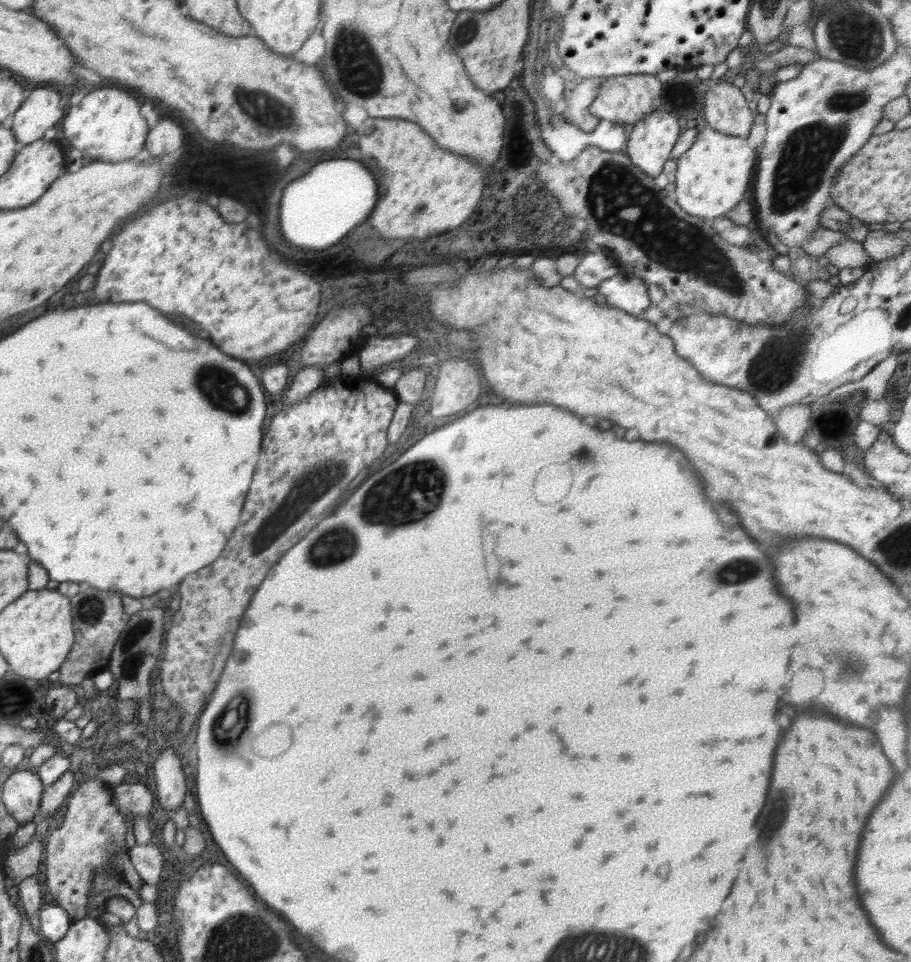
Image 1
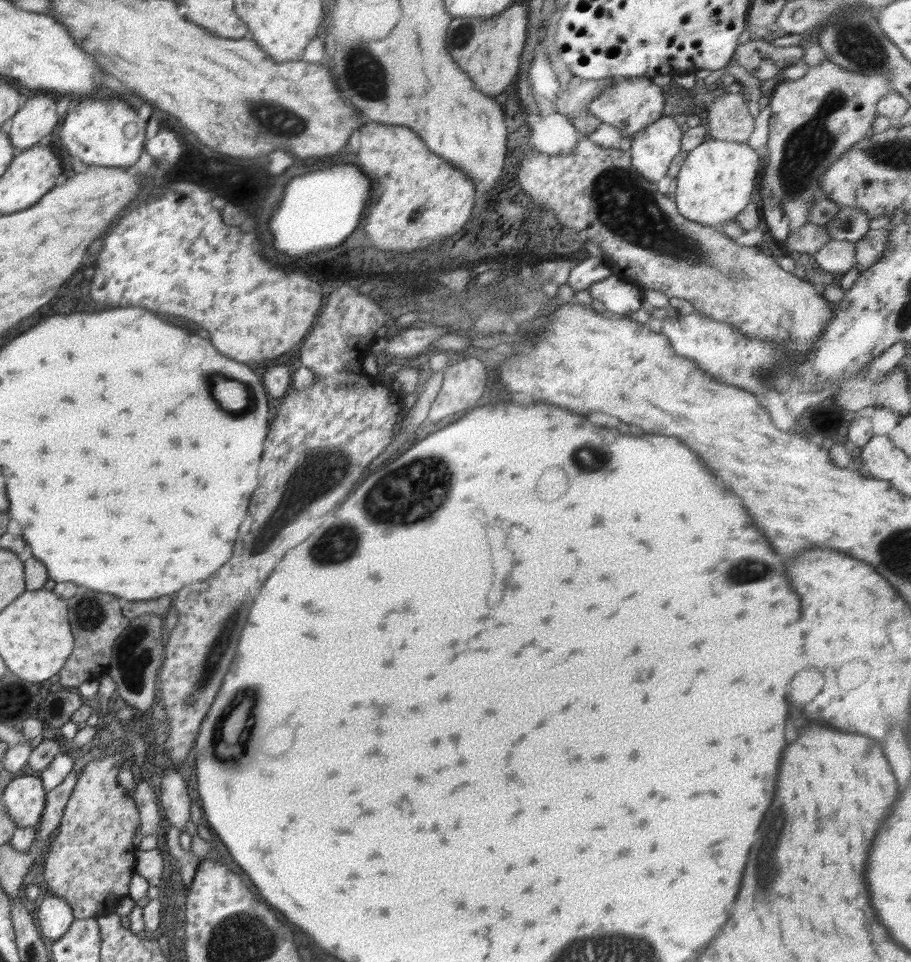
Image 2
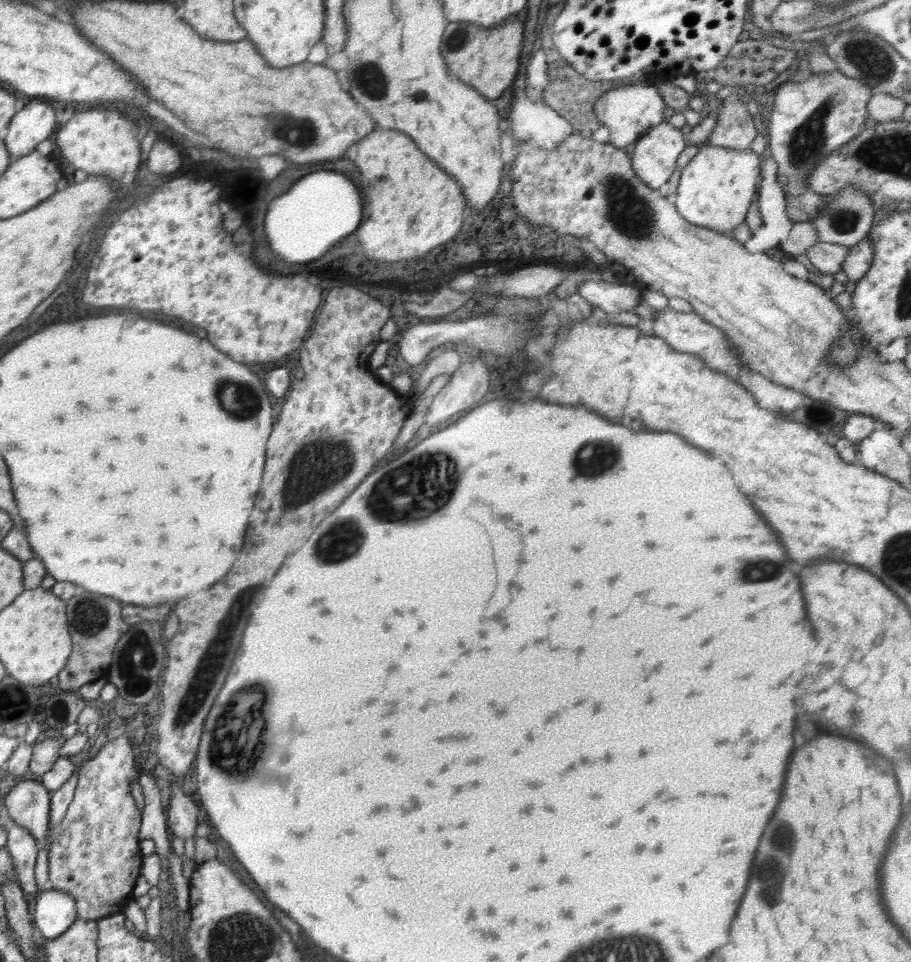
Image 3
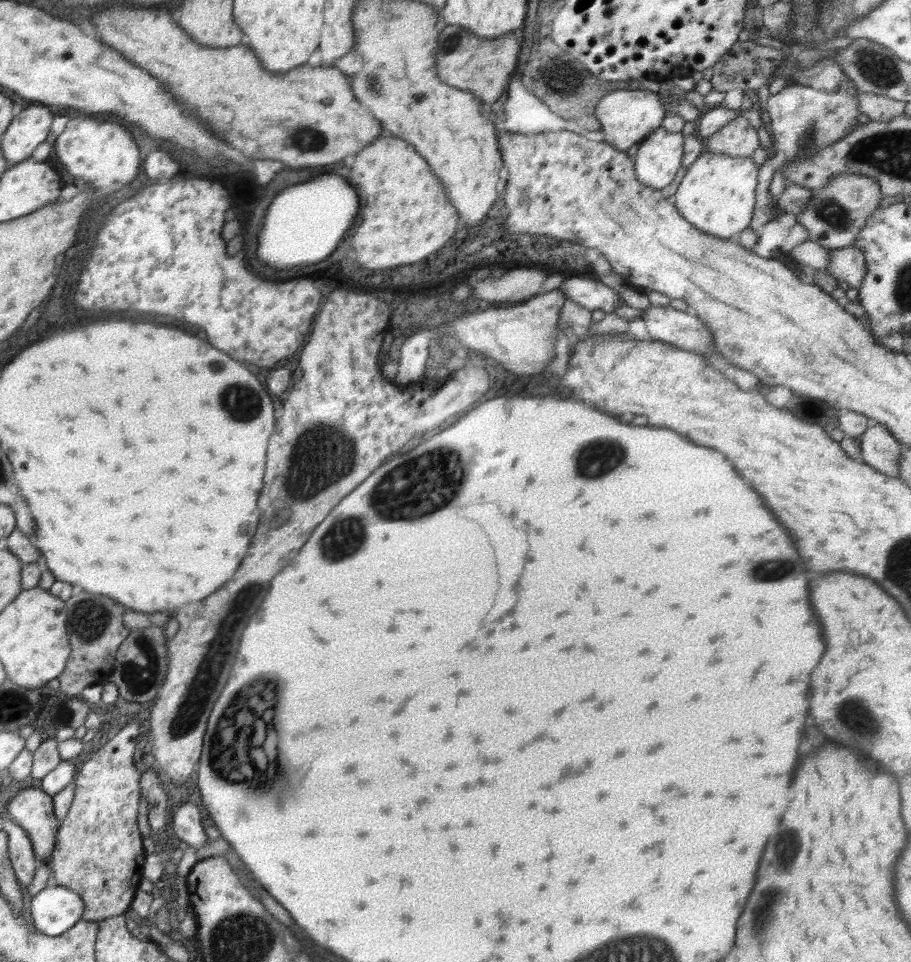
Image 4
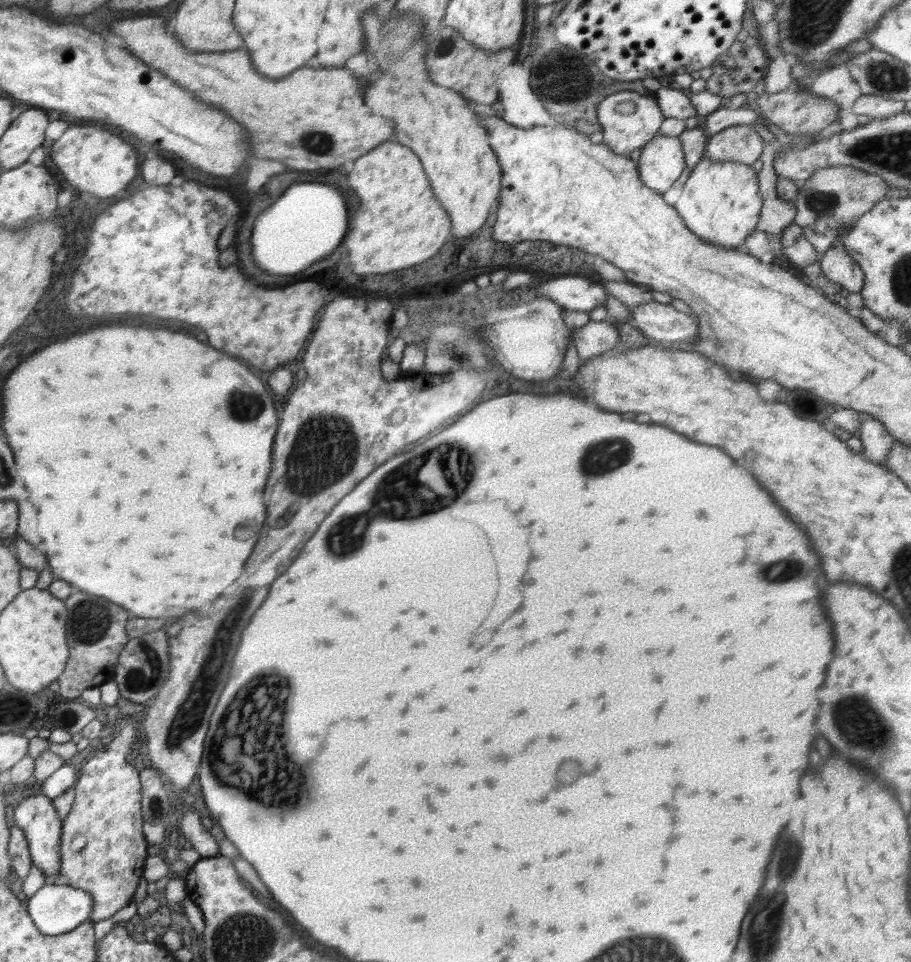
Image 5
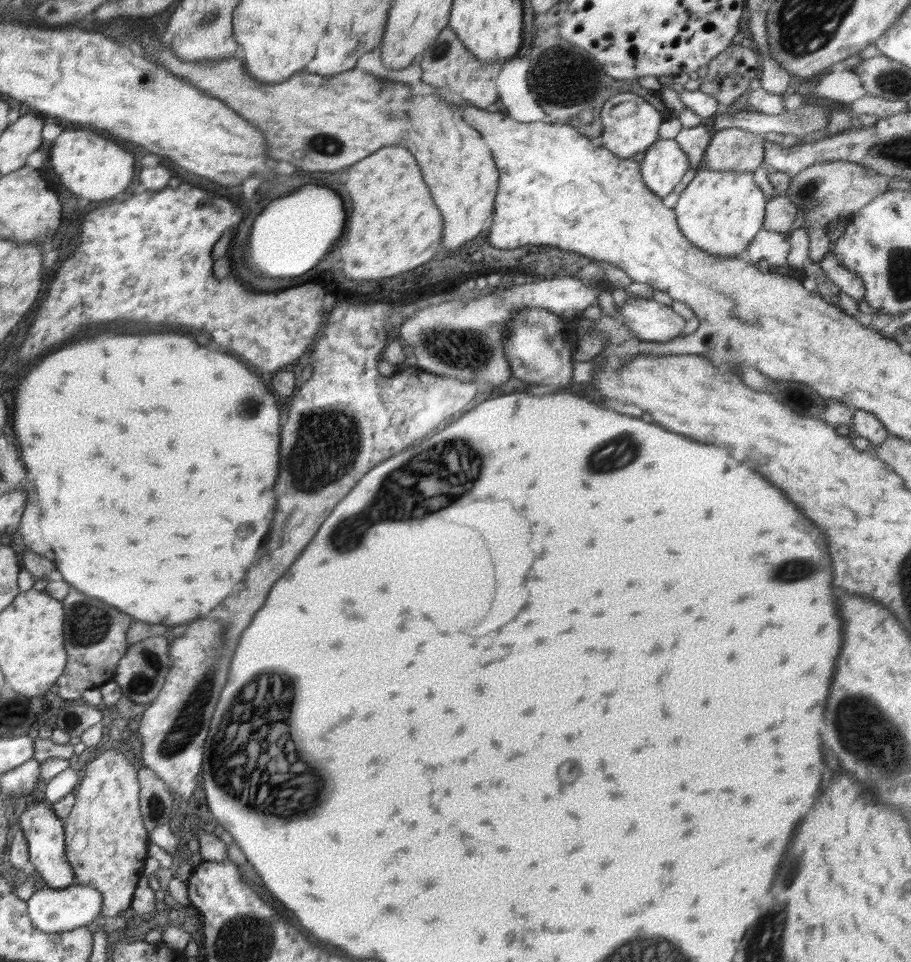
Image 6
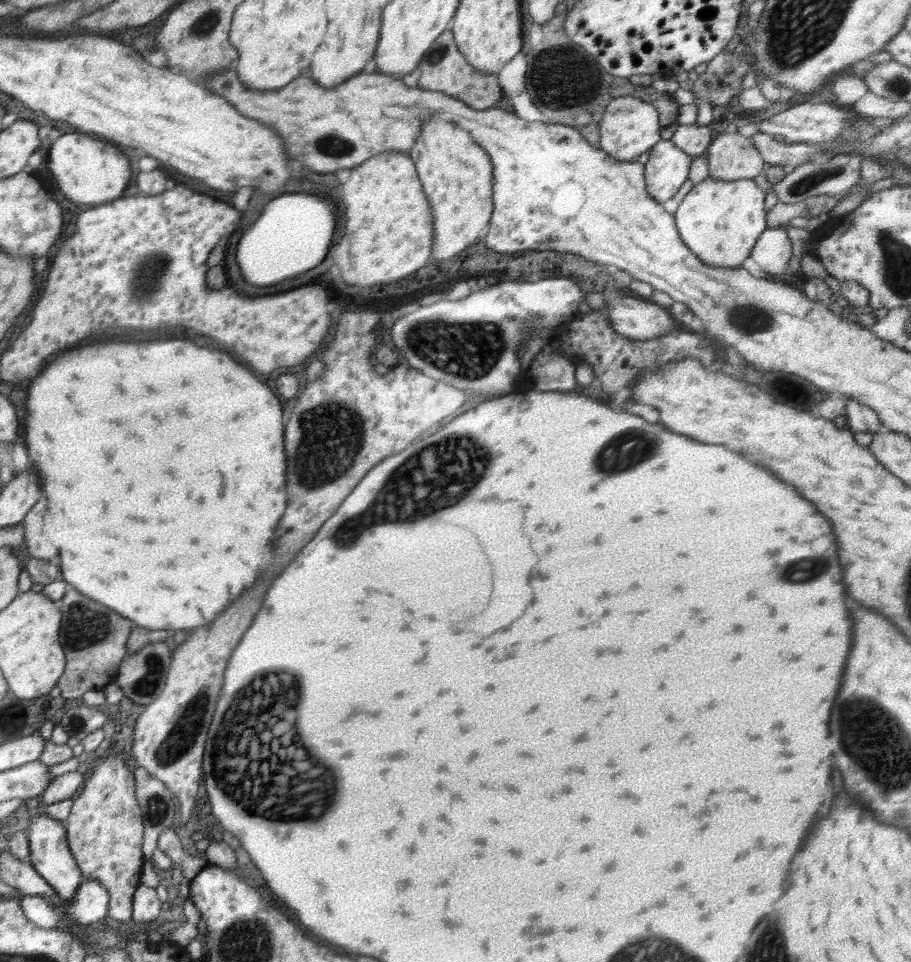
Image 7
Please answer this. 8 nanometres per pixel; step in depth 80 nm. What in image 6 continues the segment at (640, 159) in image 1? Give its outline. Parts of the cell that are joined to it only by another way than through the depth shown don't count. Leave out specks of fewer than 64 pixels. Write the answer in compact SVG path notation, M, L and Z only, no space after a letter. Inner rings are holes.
M658 139L644 151L644 159L639 164L642 180L644 184L659 197L668 196L673 188L690 169L690 163L687 154L680 149L674 139Z

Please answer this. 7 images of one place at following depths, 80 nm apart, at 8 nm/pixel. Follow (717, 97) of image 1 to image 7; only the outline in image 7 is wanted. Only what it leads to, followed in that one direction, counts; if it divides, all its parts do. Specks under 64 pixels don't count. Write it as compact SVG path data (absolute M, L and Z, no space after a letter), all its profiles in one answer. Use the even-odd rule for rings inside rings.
M736 132L715 137L705 152L710 177L725 181L753 179L766 168L752 139Z

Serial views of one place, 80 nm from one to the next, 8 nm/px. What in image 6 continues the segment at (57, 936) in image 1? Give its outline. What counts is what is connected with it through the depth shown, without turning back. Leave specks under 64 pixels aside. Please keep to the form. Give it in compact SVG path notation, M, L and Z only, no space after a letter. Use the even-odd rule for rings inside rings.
M74 884L63 889L44 887L34 891L27 901L29 915L42 932L66 932L87 925L101 915L101 894L92 886Z

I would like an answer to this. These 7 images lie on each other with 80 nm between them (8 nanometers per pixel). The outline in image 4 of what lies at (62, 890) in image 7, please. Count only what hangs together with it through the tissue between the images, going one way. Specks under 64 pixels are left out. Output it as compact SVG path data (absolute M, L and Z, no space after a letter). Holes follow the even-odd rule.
M26 787L17 792L6 808L10 820L28 833L38 864L49 864L61 826L56 817L53 796L42 788Z

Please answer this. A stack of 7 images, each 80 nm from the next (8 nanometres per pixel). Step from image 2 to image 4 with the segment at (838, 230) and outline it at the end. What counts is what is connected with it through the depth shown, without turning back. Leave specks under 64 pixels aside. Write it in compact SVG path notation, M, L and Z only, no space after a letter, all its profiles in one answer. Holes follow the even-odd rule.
M837 174L824 188L812 192L813 197L796 220L808 230L809 240L817 242L824 249L852 245L883 198L876 180L860 174Z

